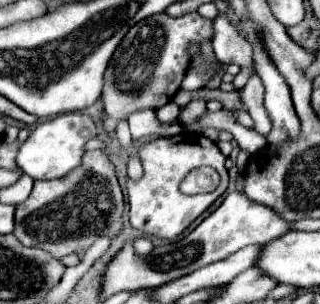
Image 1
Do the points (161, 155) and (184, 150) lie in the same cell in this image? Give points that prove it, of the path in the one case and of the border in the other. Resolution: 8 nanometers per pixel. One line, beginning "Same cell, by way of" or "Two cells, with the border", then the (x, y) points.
Same cell, by way of (173, 159)

